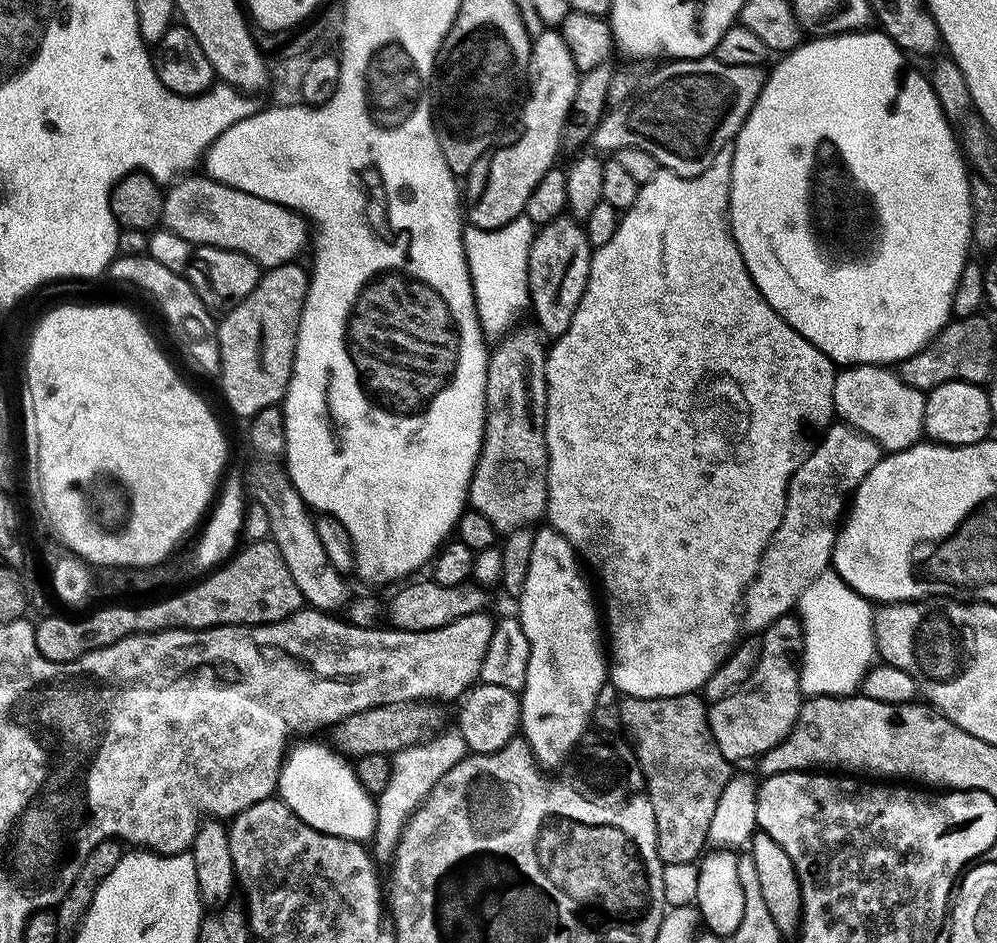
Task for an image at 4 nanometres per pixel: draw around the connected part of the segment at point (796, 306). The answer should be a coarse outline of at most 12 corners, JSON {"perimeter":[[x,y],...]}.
{"perimeter":[[883,31],[732,144],[758,290],[837,366],[953,319],[970,168]]}

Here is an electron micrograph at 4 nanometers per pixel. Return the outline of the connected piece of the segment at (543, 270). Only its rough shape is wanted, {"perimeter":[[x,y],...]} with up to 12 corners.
{"perimeter":[[568,214],[535,229],[530,312],[545,337],[570,330],[593,251]]}

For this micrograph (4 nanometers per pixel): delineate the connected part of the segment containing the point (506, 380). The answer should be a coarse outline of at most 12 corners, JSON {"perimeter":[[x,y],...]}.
{"perimeter":[[546,340],[486,370],[470,504],[497,533],[545,519]]}

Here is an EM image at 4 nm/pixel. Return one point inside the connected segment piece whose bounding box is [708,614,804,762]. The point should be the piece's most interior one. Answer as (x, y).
(760, 715)

